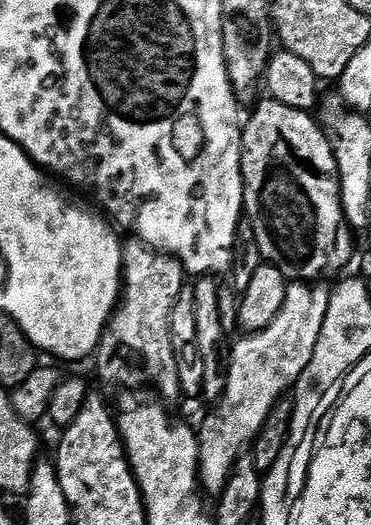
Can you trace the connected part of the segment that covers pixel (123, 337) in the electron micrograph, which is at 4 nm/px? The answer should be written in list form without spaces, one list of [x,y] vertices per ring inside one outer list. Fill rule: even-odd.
[[[135,238],[129,240],[129,244],[127,241],[123,245],[124,271],[120,303],[116,305],[116,310],[102,334],[100,345],[94,353],[96,376],[108,388],[144,388],[149,384],[150,387],[156,388],[161,401],[181,399],[178,362],[174,358],[174,346],[170,334],[170,314],[174,314],[174,302],[178,302],[178,294],[182,294],[182,290],[186,287],[186,273],[180,261],[175,260],[173,256],[156,252]]]

